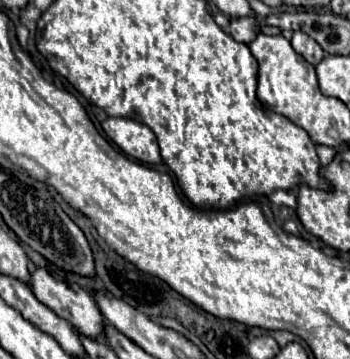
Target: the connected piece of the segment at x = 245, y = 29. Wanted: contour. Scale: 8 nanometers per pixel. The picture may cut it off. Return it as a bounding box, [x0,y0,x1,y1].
[227,17,261,45]

